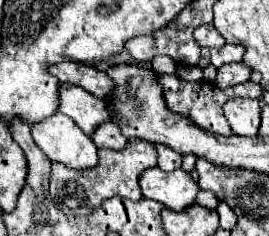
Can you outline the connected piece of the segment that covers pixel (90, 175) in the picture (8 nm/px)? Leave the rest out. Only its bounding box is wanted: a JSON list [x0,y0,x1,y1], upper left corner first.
[49,139,157,215]

